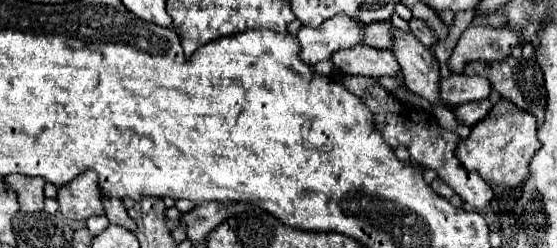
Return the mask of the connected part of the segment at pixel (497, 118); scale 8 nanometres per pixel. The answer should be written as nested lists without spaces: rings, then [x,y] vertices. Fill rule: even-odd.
[[[501,99],[491,107],[487,117],[471,127],[467,139],[461,139],[455,147],[455,155],[461,161],[463,169],[477,171],[485,183],[493,183],[497,187],[517,187],[527,177],[527,167],[531,155],[539,149],[537,139],[537,123],[531,113],[519,111],[507,99]]]

